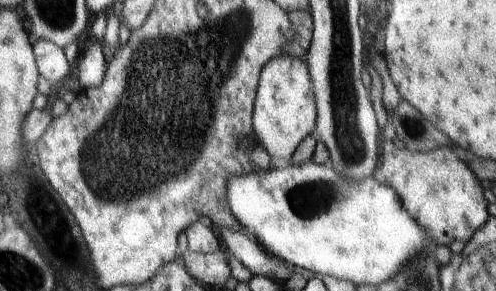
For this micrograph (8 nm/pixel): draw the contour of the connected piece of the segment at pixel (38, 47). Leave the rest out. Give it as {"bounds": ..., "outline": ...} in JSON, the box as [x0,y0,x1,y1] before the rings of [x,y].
{"bounds":[32,40,71,88],"outline":[[[39,40],[32,44],[32,49],[39,74],[49,81],[52,88],[67,83],[71,67],[57,45],[48,40]]]}

